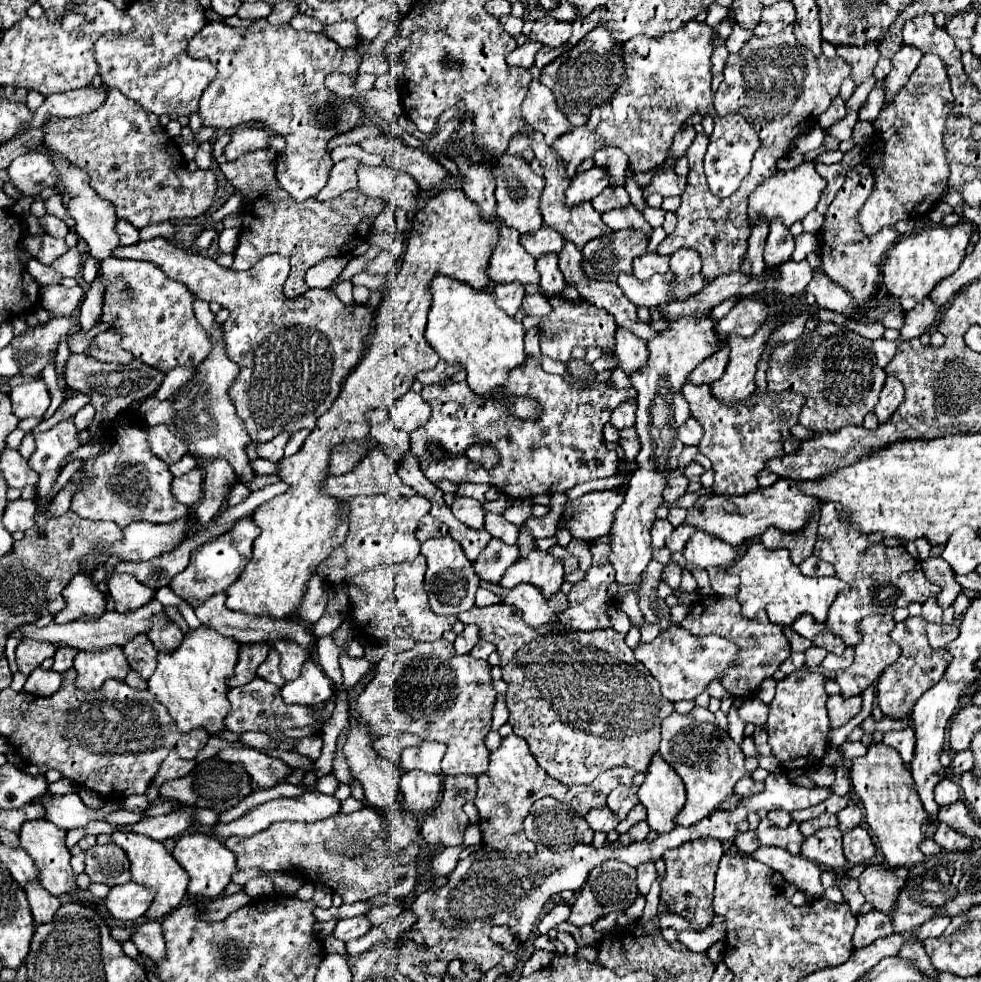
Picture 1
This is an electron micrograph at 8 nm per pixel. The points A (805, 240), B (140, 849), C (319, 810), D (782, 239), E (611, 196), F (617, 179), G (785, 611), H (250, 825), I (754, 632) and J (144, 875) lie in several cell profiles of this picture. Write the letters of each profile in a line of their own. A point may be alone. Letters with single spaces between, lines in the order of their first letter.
A
B J
C H
D
E
F
G
I

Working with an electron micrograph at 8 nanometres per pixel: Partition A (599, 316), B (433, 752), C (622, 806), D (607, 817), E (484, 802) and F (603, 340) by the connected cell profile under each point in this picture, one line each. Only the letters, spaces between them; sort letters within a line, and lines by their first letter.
A F
B
C
D
E

